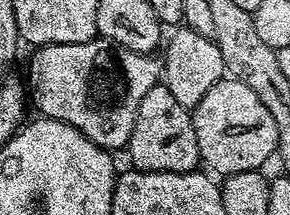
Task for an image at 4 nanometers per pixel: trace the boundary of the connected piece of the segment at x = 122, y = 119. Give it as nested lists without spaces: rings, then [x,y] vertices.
[[[98,36],[91,38],[87,42],[81,44],[53,44],[52,46],[40,46],[34,51],[35,54],[31,58],[31,86],[29,82],[29,94],[33,99],[35,106],[40,115],[45,118],[56,118],[65,124],[69,124],[73,128],[77,128],[85,136],[89,136],[89,140],[93,140],[93,144],[102,146],[103,149],[112,152],[122,151],[126,147],[127,142],[131,138],[133,132],[133,124],[137,120],[137,108],[141,108],[141,100],[149,92],[149,88],[160,85],[161,82],[161,62],[155,54],[138,54],[129,48],[125,48],[116,42],[110,42],[108,38],[100,38]]]

